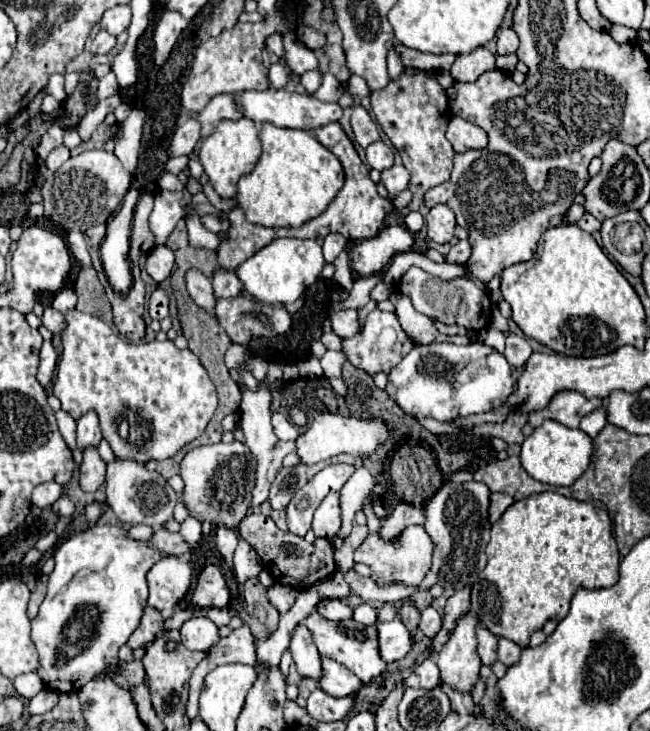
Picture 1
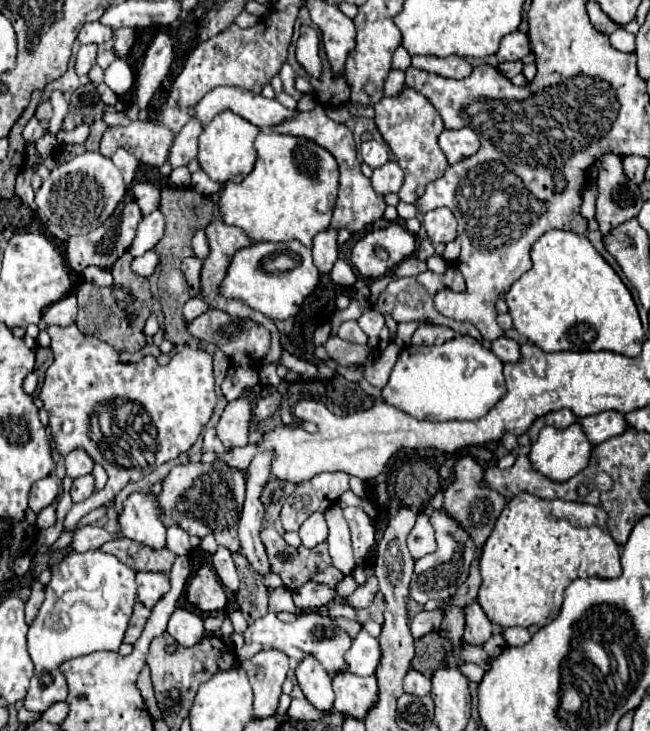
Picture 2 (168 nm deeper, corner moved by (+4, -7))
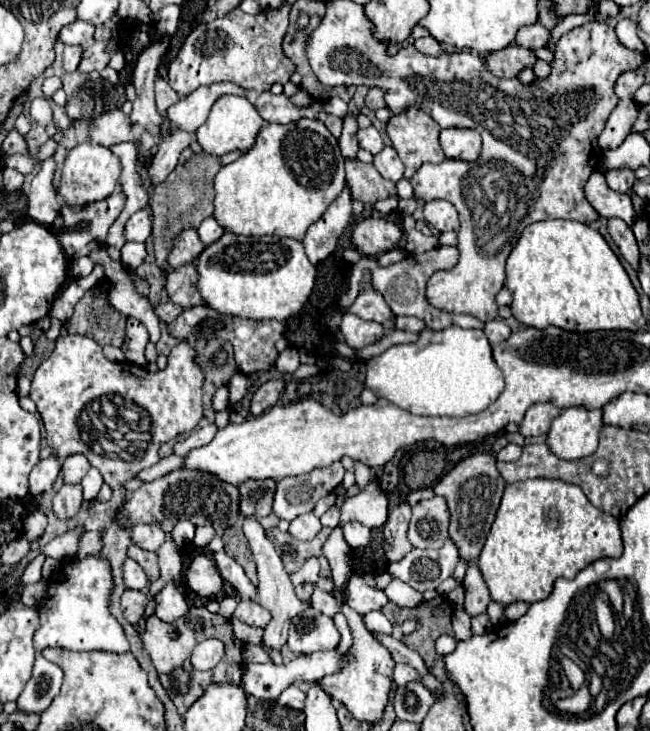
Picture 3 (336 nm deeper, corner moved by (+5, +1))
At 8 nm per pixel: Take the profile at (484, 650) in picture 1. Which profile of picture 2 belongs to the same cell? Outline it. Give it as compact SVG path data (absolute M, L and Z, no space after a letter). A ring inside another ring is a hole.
M478 601L466 605L464 615L466 615L466 629L464 629L462 639L470 645L484 645L490 639L490 635L494 631L494 625L486 617L486 613L478 605Z

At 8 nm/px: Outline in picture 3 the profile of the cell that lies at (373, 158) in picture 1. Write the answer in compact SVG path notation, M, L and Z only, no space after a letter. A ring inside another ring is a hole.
M373 125L367 127L367 129L359 129L359 131L357 131L357 139L359 139L359 147L367 149L367 151L373 153L373 155L377 155L377 153L385 147L379 131L377 131Z

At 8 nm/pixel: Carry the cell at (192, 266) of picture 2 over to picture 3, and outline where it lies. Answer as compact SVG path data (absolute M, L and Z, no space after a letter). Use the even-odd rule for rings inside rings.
M189 229L189 231L183 231L177 241L175 241L175 247L171 249L169 253L169 263L173 269L185 265L185 263L191 263L197 259L197 255L205 249L205 245L201 243L197 231Z

